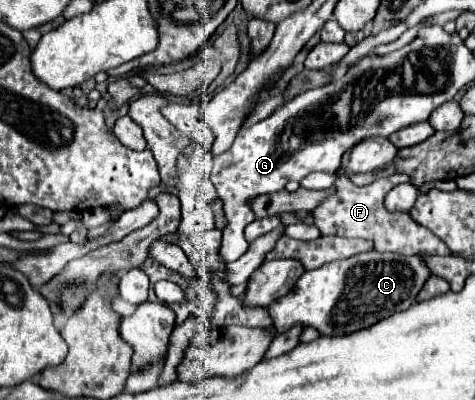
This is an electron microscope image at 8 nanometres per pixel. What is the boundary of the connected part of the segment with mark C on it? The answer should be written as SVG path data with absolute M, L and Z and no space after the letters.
M371 250L341 262L329 262L329 266L317 270L307 270L289 294L269 304L267 312L277 332L287 332L293 324L301 324L315 328L321 336L343 336L407 310L429 276L431 270L421 256L381 254Z

